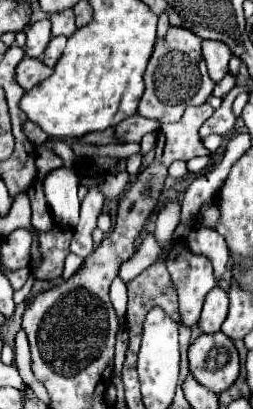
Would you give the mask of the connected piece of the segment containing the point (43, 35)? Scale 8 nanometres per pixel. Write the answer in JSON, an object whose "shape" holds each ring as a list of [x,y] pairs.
{"shape":[[[44,18],[40,22],[34,22],[32,26],[26,28],[26,36],[28,36],[28,42],[26,42],[26,54],[30,58],[38,58],[42,56],[42,52],[46,50],[52,34],[50,34],[50,20]]]}

